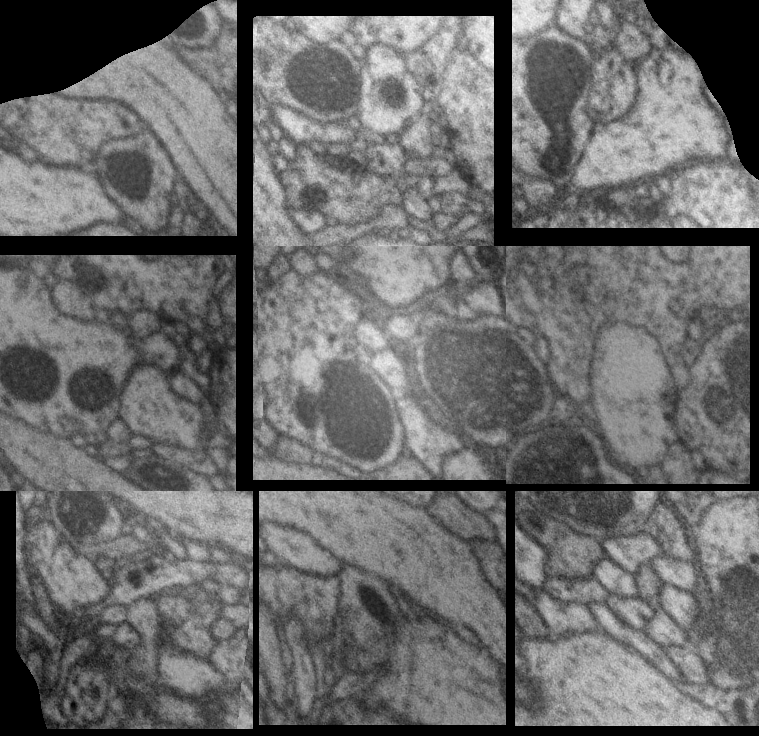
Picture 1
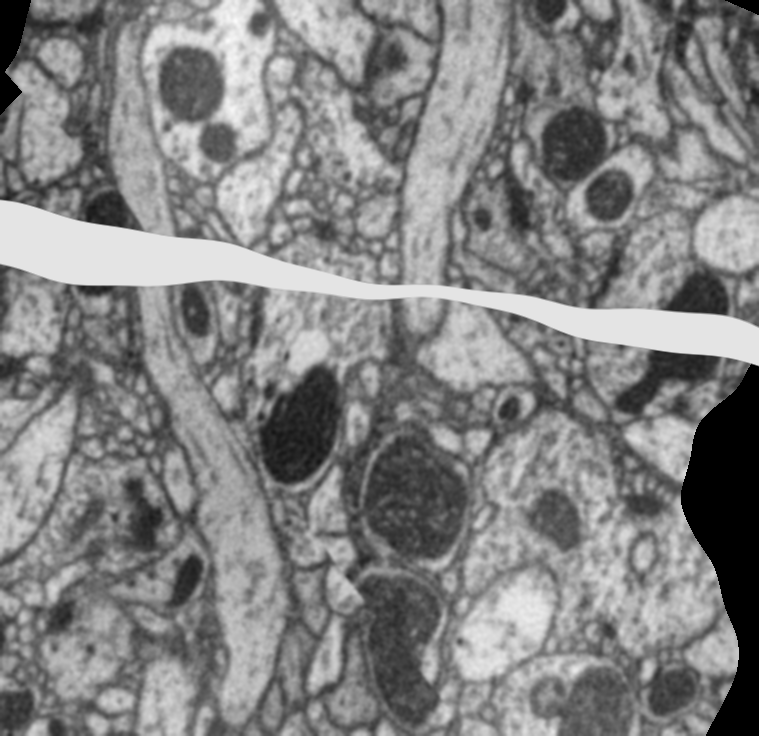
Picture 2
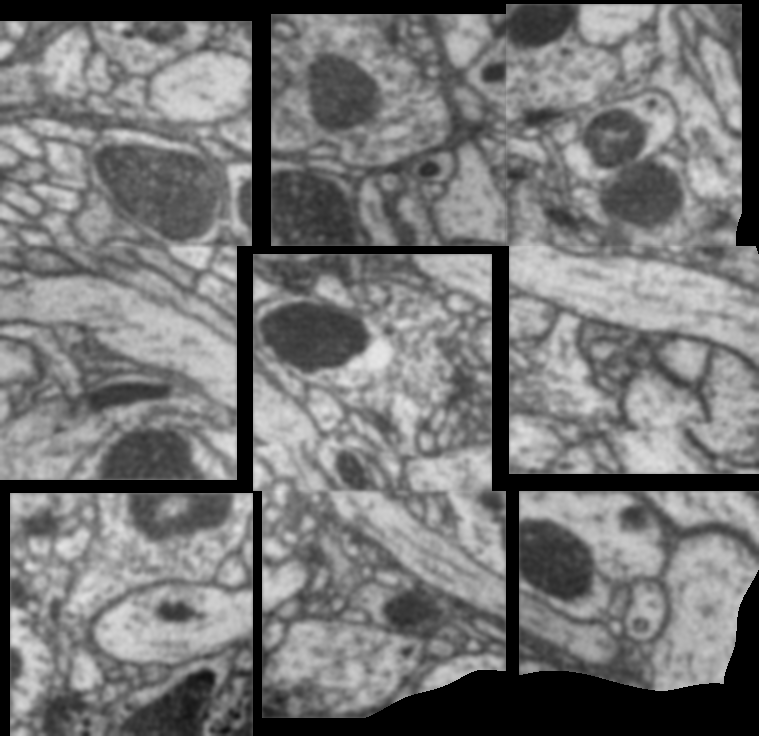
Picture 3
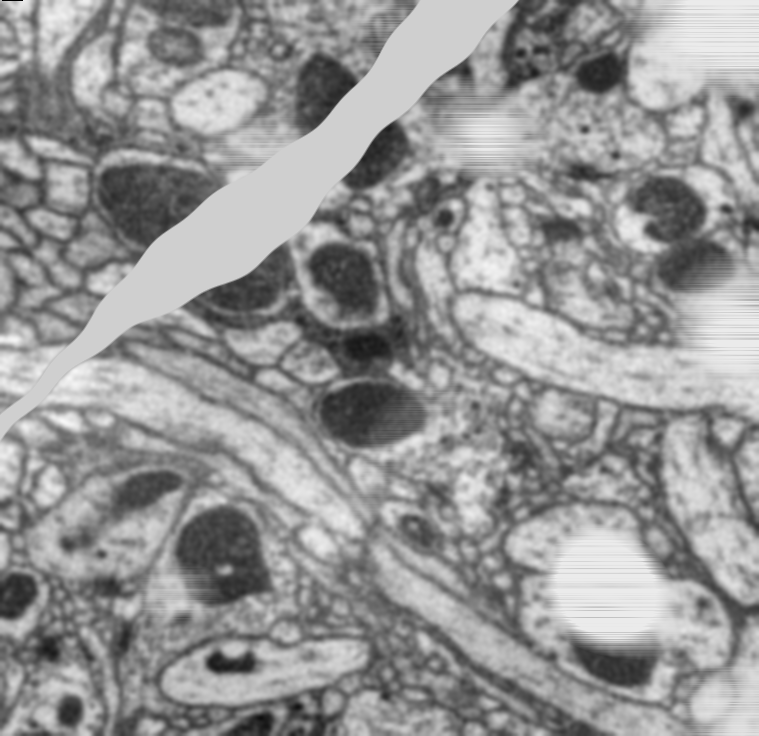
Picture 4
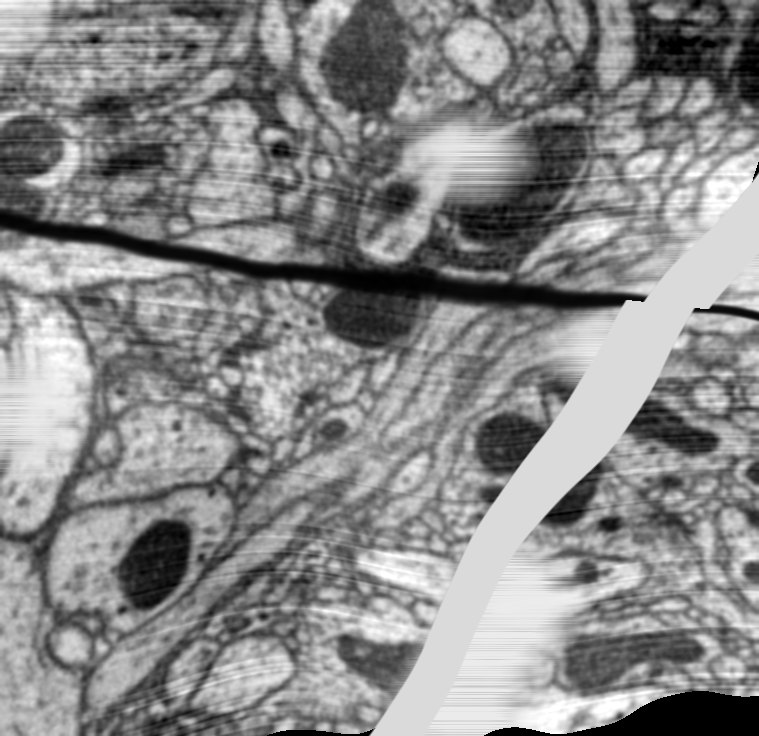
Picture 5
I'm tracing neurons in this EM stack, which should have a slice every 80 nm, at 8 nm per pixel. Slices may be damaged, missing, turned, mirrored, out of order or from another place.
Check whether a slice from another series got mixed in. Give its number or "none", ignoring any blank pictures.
none

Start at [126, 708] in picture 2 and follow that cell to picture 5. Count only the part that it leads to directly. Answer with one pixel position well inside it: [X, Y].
[711, 397]

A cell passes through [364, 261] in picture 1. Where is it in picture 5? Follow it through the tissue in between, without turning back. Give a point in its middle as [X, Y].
[232, 190]

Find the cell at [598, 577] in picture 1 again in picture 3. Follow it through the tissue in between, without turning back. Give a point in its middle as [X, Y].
[66, 200]

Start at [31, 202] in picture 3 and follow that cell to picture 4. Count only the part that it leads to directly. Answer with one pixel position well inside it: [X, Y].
[11, 219]

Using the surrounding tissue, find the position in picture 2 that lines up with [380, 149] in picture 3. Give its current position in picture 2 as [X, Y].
[512, 464]

